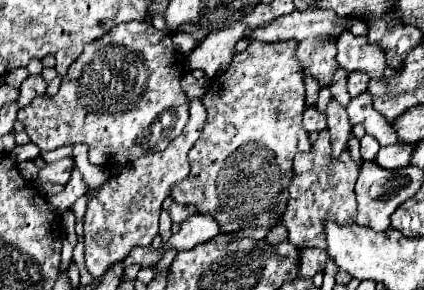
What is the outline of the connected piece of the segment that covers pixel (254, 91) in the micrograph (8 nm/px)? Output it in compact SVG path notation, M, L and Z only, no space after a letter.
M252 42L244 52L236 54L230 68L210 80L208 92L202 96L206 108L206 124L200 140L190 150L190 176L172 188L178 204L194 206L200 214L212 216L222 232L274 226L280 222L288 204L288 184L294 178L292 160L298 152L310 152L312 142L302 128L304 76L294 60L296 42Z

